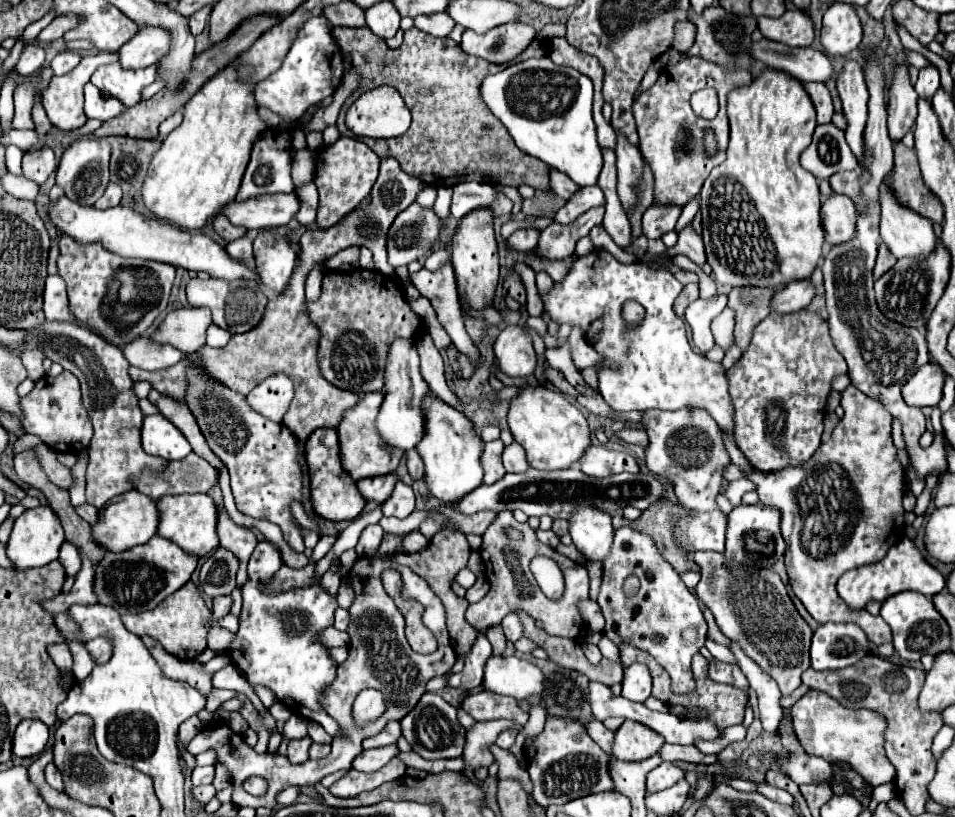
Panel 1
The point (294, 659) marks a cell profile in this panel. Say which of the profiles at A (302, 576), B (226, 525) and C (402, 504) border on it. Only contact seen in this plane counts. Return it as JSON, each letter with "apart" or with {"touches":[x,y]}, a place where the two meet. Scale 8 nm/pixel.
{"A":{"touches":[292,588]},"B":{"touches":[248,562]},"C":"apart"}

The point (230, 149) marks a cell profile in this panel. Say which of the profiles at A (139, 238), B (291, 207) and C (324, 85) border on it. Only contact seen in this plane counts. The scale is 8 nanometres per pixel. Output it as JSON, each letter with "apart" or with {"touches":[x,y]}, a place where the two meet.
{"A":{"touches":[173,223]},"B":{"touches":[226,204]},"C":{"touches":[254,96]}}

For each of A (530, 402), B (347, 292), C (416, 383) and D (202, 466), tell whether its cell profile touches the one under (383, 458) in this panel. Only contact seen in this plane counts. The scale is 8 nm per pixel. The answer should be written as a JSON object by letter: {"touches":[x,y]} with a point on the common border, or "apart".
{"A":"apart","B":{"touches":[370,392]},"C":{"touches":[376,430]},"D":"apart"}

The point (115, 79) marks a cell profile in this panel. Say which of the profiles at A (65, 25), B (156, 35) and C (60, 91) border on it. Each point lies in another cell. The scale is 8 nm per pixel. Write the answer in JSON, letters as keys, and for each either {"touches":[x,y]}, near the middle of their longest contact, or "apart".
{"A":"apart","B":{"touches":[136,68]},"C":{"touches":[99,65]}}

